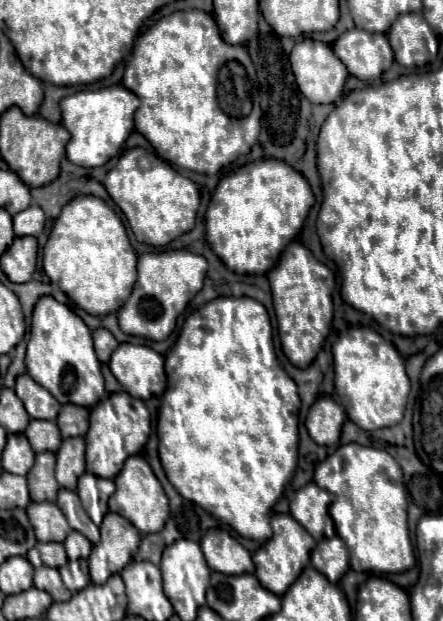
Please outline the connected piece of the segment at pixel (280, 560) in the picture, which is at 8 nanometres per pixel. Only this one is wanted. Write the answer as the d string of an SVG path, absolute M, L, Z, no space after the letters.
M275 514L271 518L271 528L273 528L273 536L259 548L259 552L253 554L255 575L261 580L263 588L269 588L269 592L283 596L287 588L297 580L301 570L309 564L309 556L311 550L315 548L315 540L289 514Z

